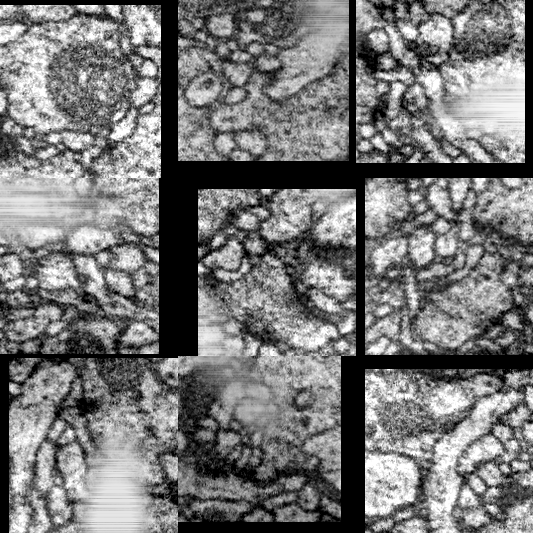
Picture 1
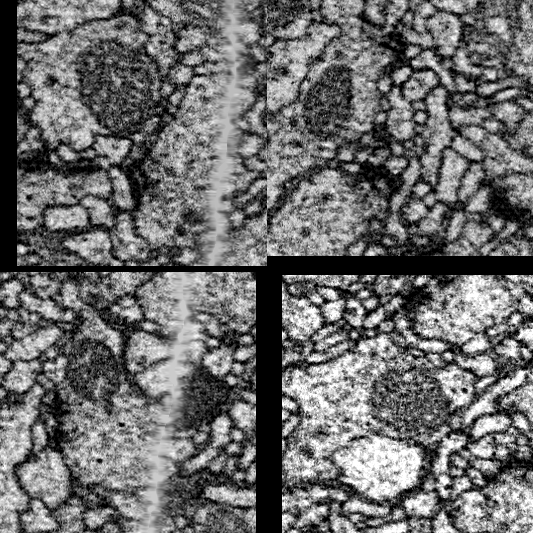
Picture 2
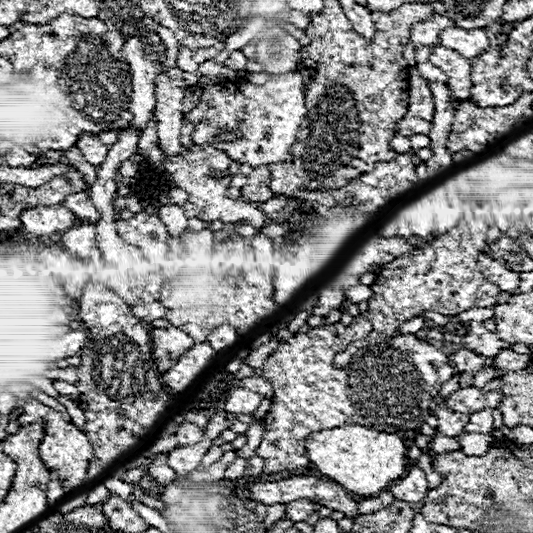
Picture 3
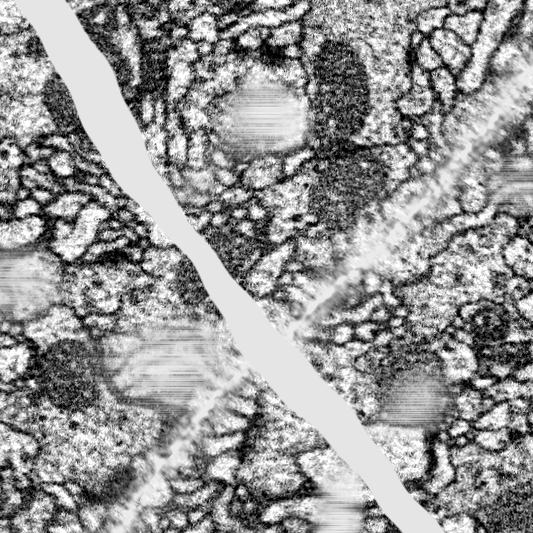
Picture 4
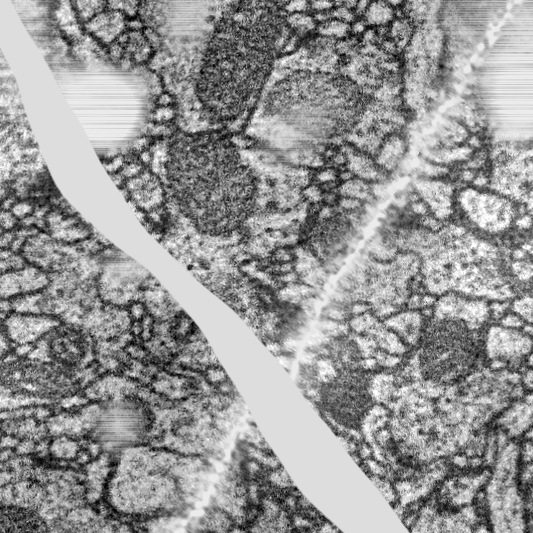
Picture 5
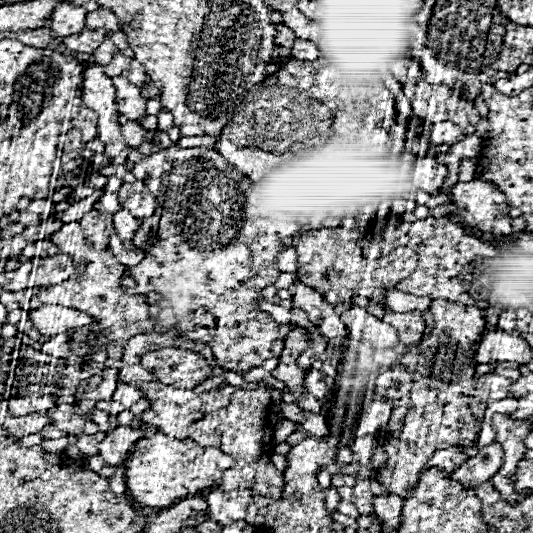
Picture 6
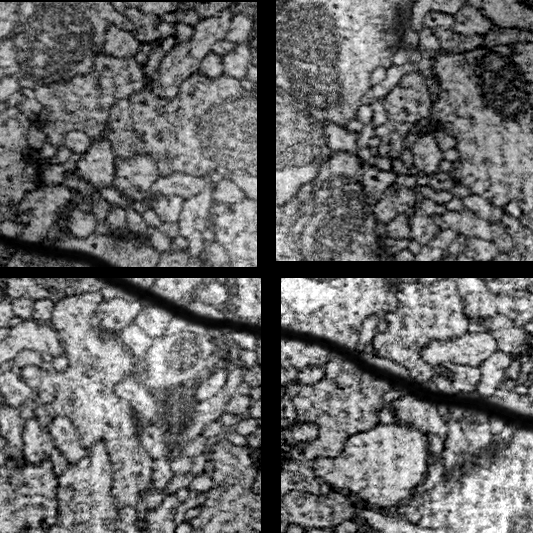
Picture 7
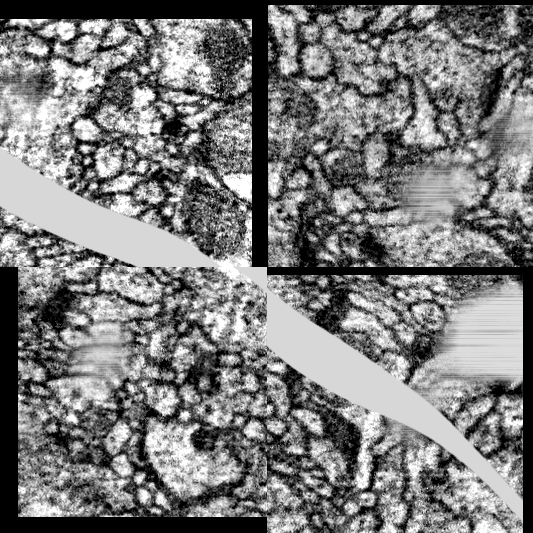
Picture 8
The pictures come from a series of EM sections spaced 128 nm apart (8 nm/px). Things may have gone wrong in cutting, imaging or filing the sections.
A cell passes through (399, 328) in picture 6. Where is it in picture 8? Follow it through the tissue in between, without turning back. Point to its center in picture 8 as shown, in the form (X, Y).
(430, 315)

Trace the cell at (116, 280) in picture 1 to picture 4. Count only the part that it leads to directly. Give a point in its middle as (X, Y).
(105, 322)

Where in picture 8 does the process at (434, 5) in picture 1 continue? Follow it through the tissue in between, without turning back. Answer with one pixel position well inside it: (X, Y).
(63, 31)

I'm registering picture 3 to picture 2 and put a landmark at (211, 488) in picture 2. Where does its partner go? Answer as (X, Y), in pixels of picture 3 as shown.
(215, 474)

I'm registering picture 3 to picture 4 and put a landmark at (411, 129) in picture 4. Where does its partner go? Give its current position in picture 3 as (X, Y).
(408, 148)

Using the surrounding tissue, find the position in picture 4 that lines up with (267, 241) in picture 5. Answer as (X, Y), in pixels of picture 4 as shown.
(290, 254)

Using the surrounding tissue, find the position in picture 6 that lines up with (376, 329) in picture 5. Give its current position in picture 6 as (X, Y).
(366, 332)

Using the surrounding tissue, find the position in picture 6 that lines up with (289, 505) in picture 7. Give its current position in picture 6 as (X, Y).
(261, 504)

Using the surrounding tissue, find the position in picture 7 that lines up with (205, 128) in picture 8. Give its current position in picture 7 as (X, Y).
(328, 132)

